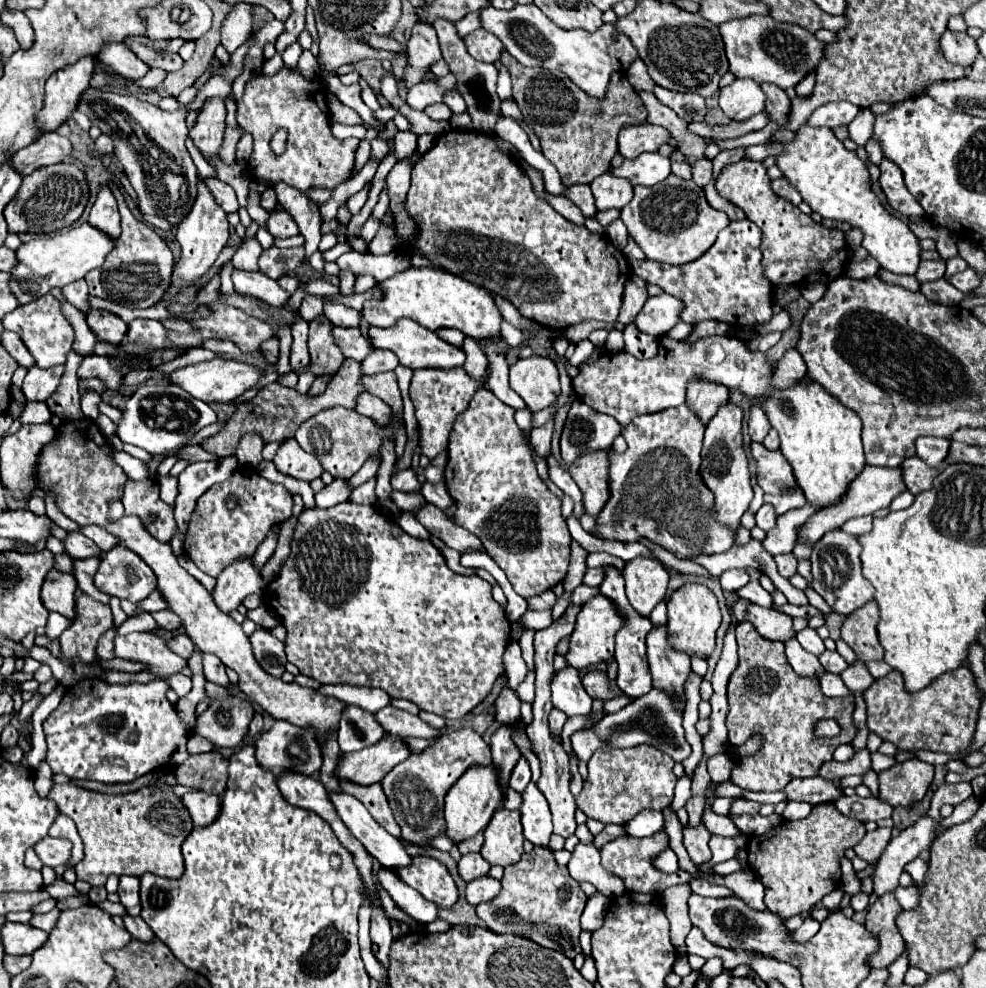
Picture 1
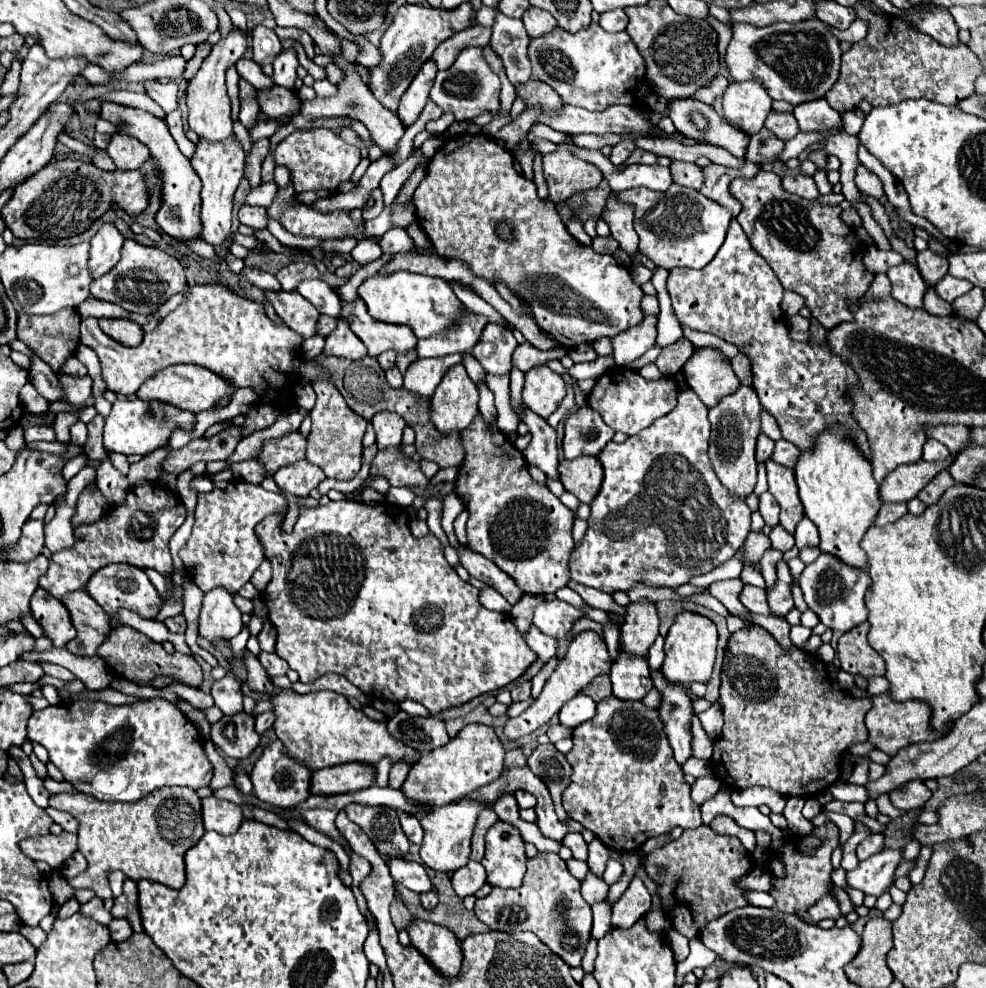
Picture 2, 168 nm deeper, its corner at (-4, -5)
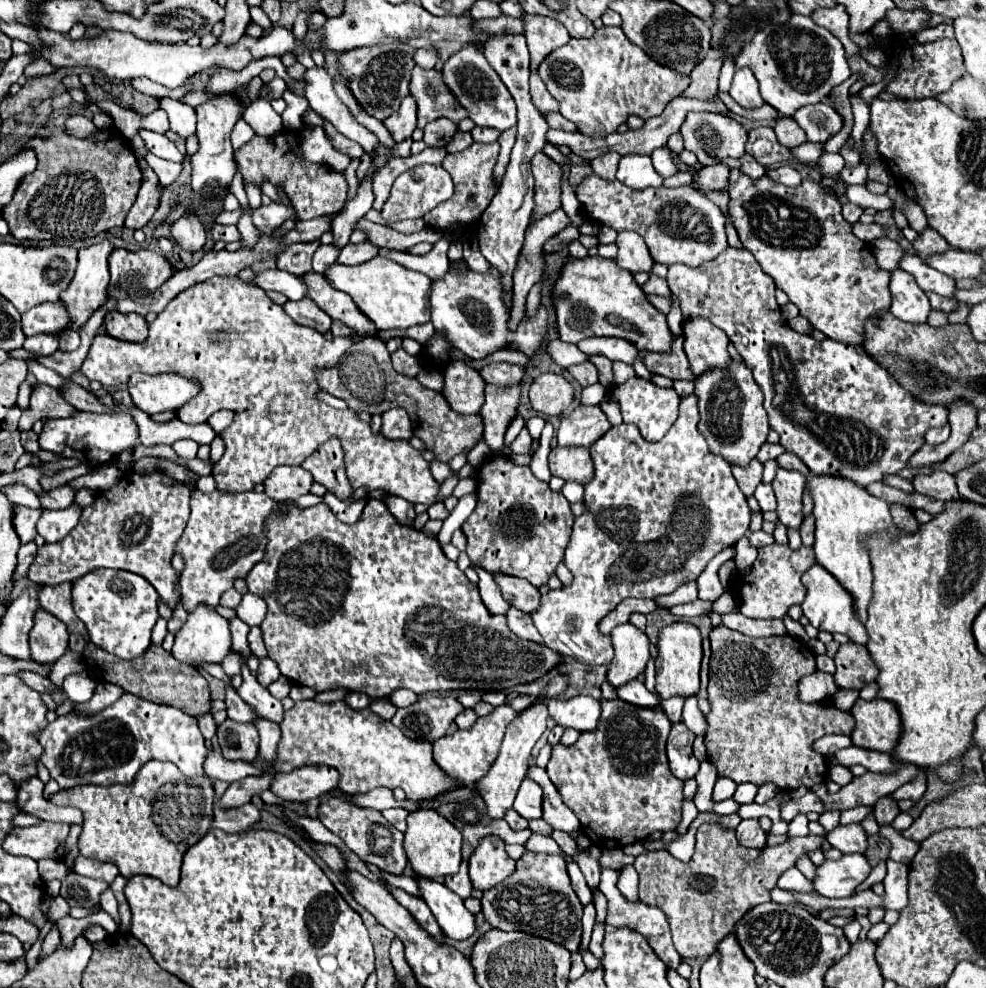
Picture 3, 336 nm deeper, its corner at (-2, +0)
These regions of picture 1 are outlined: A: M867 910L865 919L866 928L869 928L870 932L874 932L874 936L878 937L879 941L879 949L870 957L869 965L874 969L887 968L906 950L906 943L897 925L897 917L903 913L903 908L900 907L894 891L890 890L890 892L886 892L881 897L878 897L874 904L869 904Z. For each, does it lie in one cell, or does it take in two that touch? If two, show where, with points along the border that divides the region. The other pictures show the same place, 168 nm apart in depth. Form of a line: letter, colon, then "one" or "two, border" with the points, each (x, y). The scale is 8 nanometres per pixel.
A: one

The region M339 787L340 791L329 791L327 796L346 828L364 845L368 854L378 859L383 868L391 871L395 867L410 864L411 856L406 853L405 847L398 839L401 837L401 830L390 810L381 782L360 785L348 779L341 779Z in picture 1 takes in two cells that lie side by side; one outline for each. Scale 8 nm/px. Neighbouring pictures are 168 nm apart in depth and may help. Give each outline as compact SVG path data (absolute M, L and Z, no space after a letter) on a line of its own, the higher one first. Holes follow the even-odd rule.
M341 779L339 780L339 787L345 793L361 801L363 806L370 812L370 815L388 831L389 835L393 835L396 838L401 837L400 827L390 810L381 782L360 785L348 779Z
M342 790L329 791L327 796L346 828L364 845L370 856L378 859L383 868L392 871L395 867L410 864L411 856L406 853L401 841L389 835L361 801Z

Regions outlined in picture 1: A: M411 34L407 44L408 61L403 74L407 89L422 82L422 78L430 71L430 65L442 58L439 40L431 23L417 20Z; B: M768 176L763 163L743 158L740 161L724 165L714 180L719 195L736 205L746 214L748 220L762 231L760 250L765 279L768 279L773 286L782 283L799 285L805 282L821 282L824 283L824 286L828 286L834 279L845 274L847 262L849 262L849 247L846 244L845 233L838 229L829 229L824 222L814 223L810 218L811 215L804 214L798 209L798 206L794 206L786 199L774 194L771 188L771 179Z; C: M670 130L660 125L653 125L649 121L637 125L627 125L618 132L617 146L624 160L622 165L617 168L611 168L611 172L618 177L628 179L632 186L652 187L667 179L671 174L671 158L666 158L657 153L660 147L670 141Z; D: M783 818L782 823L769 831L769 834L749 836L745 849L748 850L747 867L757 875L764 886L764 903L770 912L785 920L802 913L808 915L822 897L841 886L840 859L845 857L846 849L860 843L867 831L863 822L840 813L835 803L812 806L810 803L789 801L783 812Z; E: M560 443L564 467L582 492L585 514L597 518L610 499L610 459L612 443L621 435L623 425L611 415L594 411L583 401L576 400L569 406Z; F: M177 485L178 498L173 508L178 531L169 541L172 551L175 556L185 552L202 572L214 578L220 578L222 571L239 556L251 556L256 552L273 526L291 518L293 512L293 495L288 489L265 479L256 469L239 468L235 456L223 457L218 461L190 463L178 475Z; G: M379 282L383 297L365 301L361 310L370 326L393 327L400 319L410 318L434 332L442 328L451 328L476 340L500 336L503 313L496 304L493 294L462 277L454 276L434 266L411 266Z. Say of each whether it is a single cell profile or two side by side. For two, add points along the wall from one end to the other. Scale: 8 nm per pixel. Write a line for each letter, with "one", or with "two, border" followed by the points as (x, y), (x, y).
A: one
B: one
C: two, border (656, 152), (645, 151), (636, 157), (624, 158)
D: two, border (813, 806), (805, 817), (797, 820), (784, 819)
E: two, border (607, 451), (600, 449), (585, 452), (567, 468)
F: two, border (239, 468), (222, 482), (214, 484), (195, 503), (187, 522), (183, 539), (183, 551)
G: one

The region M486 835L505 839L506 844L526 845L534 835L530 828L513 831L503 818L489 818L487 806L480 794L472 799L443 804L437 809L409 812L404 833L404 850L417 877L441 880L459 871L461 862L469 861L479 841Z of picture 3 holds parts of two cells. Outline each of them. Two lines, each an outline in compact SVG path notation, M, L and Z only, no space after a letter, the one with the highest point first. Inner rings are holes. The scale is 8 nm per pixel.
M480 794L472 799L450 802L435 809L460 830L463 837L461 848L463 862L469 861L479 841L486 835L496 835L505 839L506 844L526 845L534 835L530 828L513 831L503 818L489 818L487 806Z
M435 809L409 812L404 833L404 850L417 877L441 880L455 875L461 865L463 837L460 830Z

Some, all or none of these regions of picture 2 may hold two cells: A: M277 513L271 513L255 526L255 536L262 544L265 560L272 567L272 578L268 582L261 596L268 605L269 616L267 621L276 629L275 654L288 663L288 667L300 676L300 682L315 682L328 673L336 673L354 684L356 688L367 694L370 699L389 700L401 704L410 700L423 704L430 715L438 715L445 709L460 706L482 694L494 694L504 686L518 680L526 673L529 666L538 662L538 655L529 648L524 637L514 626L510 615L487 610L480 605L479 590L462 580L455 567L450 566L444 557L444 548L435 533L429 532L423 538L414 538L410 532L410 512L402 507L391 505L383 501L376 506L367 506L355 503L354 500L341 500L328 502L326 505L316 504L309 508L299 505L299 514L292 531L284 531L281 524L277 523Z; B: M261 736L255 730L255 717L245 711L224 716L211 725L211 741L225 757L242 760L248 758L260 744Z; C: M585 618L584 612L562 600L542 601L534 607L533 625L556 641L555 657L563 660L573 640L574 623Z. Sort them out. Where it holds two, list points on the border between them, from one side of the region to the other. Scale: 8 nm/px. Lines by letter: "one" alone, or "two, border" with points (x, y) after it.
A: one
B: one
C: one

